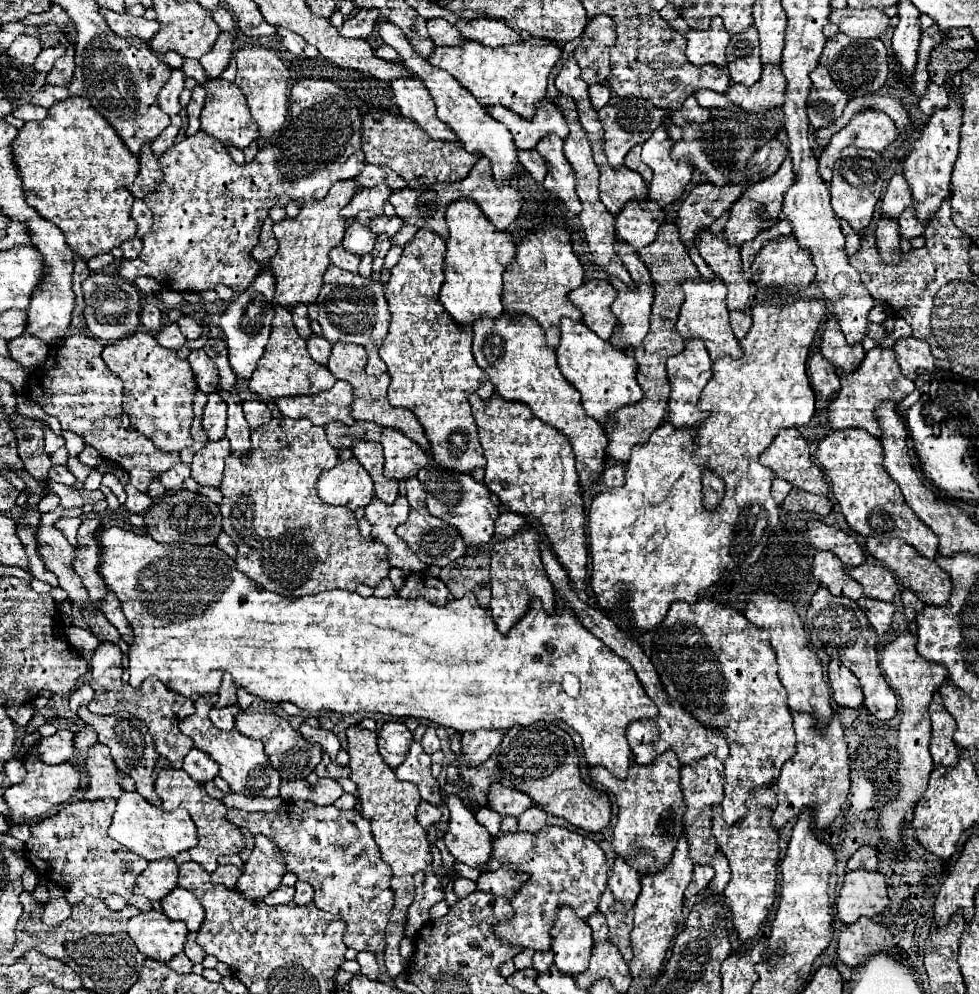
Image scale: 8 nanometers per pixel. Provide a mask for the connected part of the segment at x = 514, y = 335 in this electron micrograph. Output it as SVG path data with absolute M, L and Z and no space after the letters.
M507 310L495 318L477 318L473 324L473 356L489 374L495 390L509 400L525 402L537 418L555 426L573 446L581 488L595 482L595 474L603 472L607 434L603 426L589 418L581 406L581 394L561 374L555 350L547 346L545 330L531 316L511 316Z

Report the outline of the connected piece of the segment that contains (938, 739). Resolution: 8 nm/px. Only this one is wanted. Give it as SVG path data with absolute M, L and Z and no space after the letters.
M939 692L933 694L933 702L929 706L931 724L933 724L933 738L931 738L931 756L935 764L941 766L955 766L959 750L953 742L955 732L955 720L945 710Z

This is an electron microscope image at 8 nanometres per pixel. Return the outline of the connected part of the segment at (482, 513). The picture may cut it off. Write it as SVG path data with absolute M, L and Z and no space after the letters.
M429 460L427 466L423 466L419 470L417 478L421 482L425 482L427 510L437 518L455 524L455 528L461 532L467 546L481 546L493 538L493 534L495 534L493 526L495 526L495 518L499 516L499 510L491 502L491 494L485 484L475 482L473 476L469 476L469 474L441 468L433 460Z

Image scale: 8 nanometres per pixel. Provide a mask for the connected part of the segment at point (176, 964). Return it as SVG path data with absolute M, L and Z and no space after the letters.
M181 952L181 954L177 954L175 958L171 958L171 960L169 960L169 966L171 966L175 972L185 974L185 972L191 972L193 962L191 962L191 960L185 956L185 952Z

